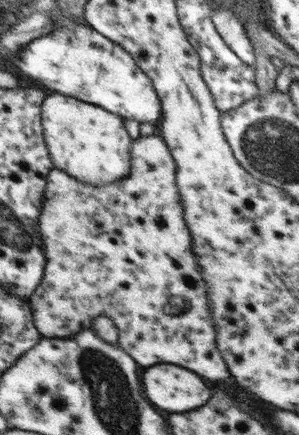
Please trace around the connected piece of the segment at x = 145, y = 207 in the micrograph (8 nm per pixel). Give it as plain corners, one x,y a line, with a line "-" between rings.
158,133
133,139
130,157
132,167
127,177
97,187
77,181
61,169
51,169
38,219
46,265
40,285
27,300
34,325
43,338
68,338
91,327
98,317
105,316
116,324
118,345
138,365
179,365
196,375
210,377
214,385
228,380
232,383
234,377
216,346
217,333
211,317
208,287
200,273
196,255
192,253
190,229
184,223
182,195
175,183
174,157
164,137

